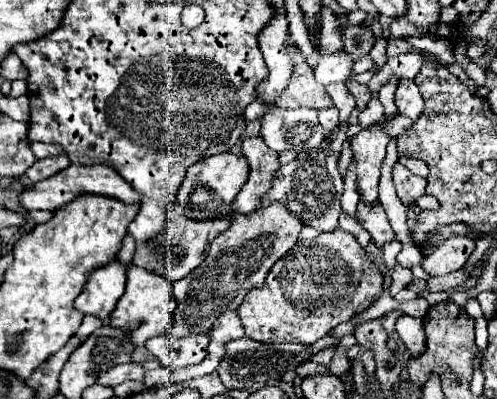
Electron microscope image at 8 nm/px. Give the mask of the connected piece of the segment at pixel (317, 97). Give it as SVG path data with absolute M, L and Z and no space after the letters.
M298 50L292 52L292 58L294 58L294 74L292 74L290 84L286 86L284 94L278 98L278 106L280 108L308 106L308 108L314 108L314 110L330 108L332 98L326 94L324 86L320 86L314 80L312 66L306 64L306 60L302 58L302 54Z

